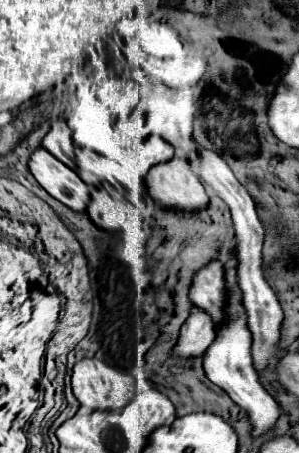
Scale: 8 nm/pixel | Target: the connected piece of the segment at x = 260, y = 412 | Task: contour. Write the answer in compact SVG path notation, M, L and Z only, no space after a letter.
M233 248L229 250L229 260L227 260L227 276L229 278L229 314L227 320L217 328L217 338L213 342L213 346L209 346L209 350L205 352L203 358L203 368L205 374L209 376L209 380L213 384L217 384L219 388L223 388L229 398L233 398L235 404L239 404L247 416L249 416L249 424L251 424L251 436L263 436L267 434L275 422L281 416L281 408L279 404L273 400L273 396L261 386L257 372L253 370L253 362L251 362L251 334L245 322L245 310L241 306L241 292L237 290L237 276L235 270L237 268L237 258L233 254Z

